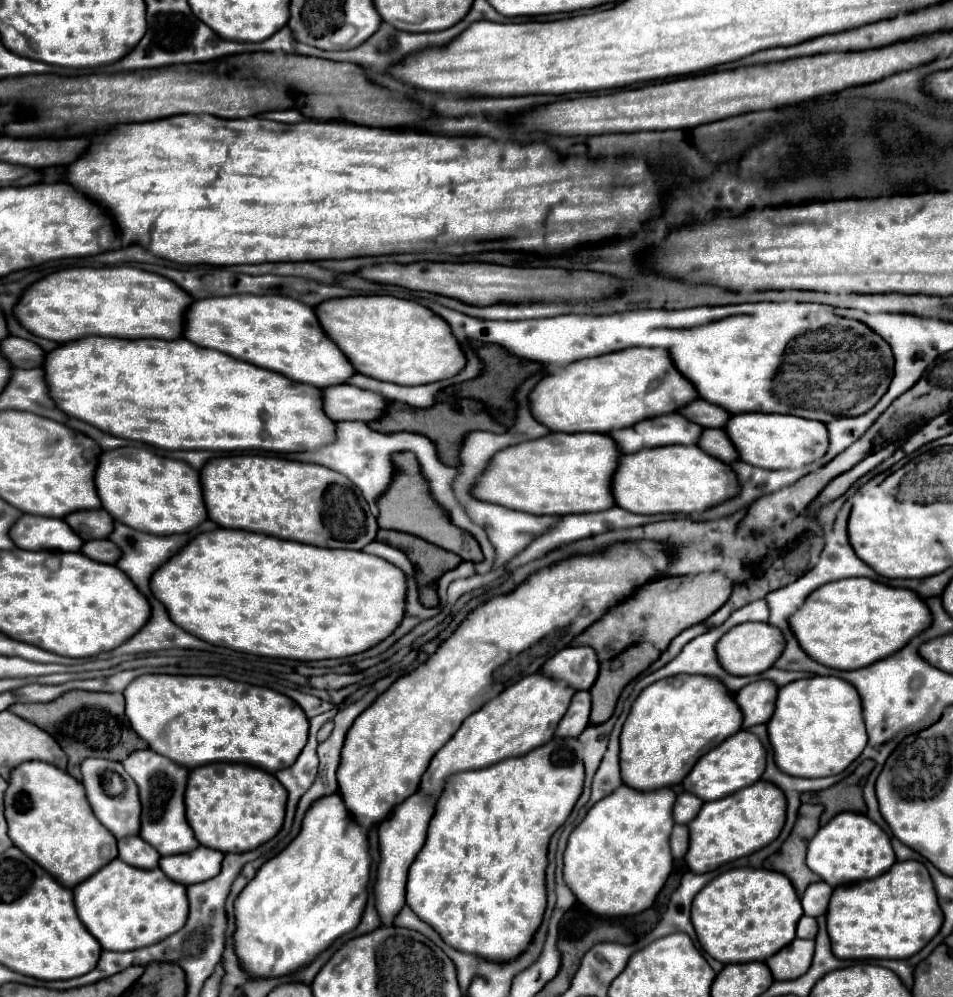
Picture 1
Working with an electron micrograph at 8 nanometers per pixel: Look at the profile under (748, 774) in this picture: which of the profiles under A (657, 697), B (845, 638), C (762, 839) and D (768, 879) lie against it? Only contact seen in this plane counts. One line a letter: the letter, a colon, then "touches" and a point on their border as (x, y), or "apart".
A: touches (709, 751)
B: apart
C: touches (733, 792)
D: apart

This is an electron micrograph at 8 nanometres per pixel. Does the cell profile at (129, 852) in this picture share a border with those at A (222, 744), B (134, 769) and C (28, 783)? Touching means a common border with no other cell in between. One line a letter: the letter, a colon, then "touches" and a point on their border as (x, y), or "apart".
A: apart
B: touches (150, 845)
C: touches (117, 848)

